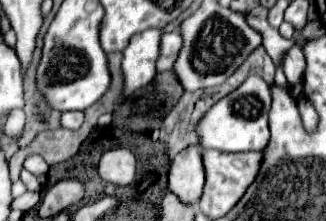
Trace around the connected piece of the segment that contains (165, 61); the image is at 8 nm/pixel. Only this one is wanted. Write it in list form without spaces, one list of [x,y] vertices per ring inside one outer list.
[[[172,30],[172,32],[166,32],[162,36],[160,58],[158,58],[158,72],[164,72],[164,70],[172,70],[174,68],[176,54],[180,54],[182,42],[184,40],[180,38],[180,30]]]

